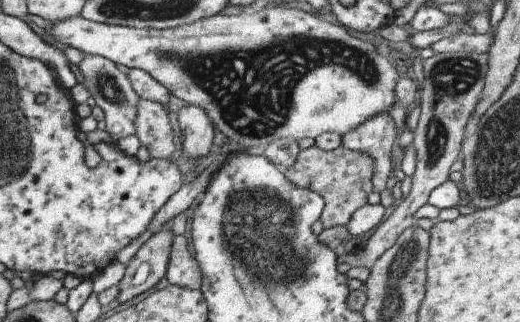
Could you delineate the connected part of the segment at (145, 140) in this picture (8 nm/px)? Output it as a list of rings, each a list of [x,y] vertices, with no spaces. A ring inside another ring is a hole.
[[[138,99],[134,115],[134,131],[140,142],[150,153],[151,159],[168,159],[174,153],[172,129],[167,110],[157,102]]]

